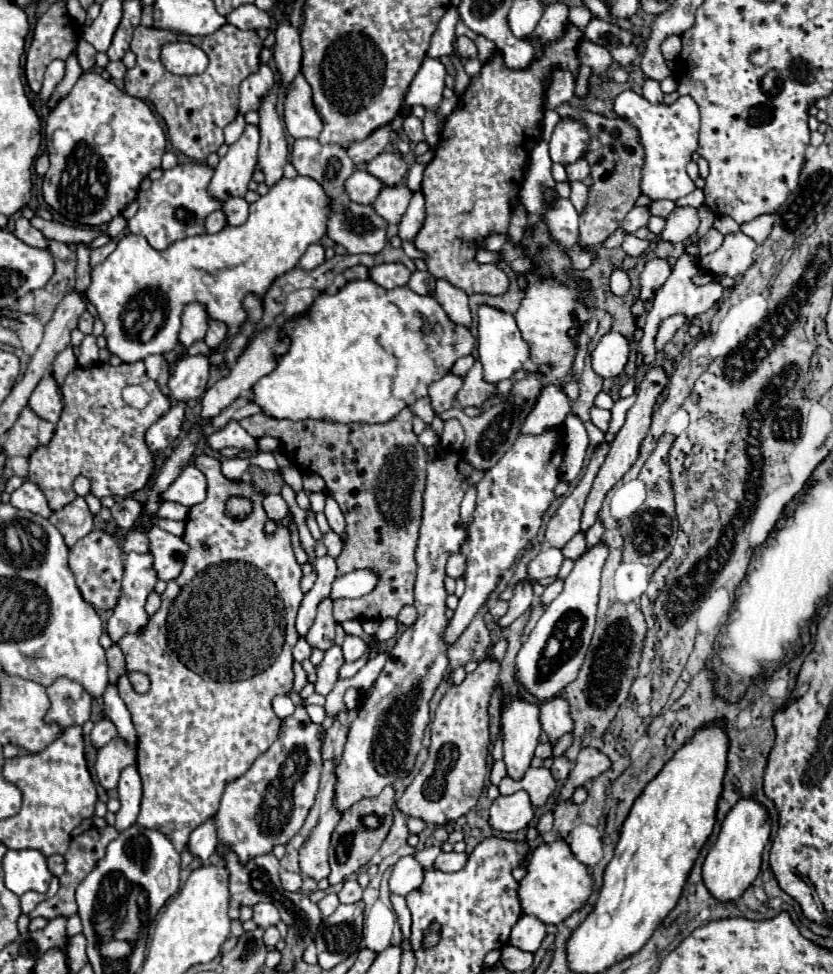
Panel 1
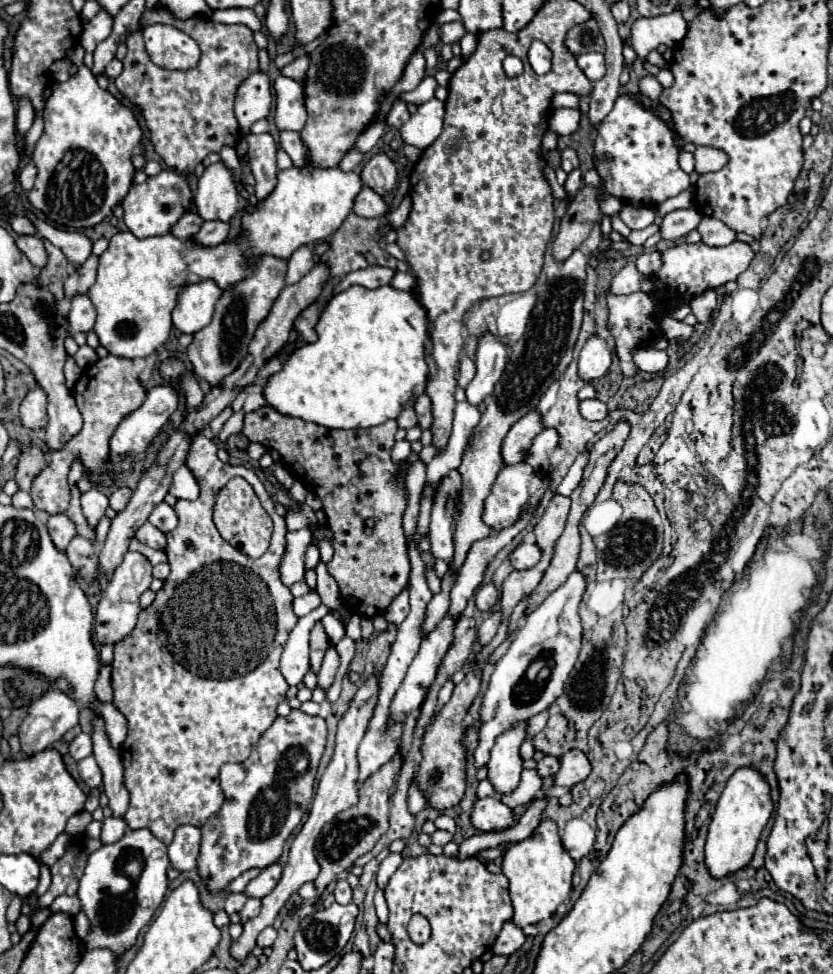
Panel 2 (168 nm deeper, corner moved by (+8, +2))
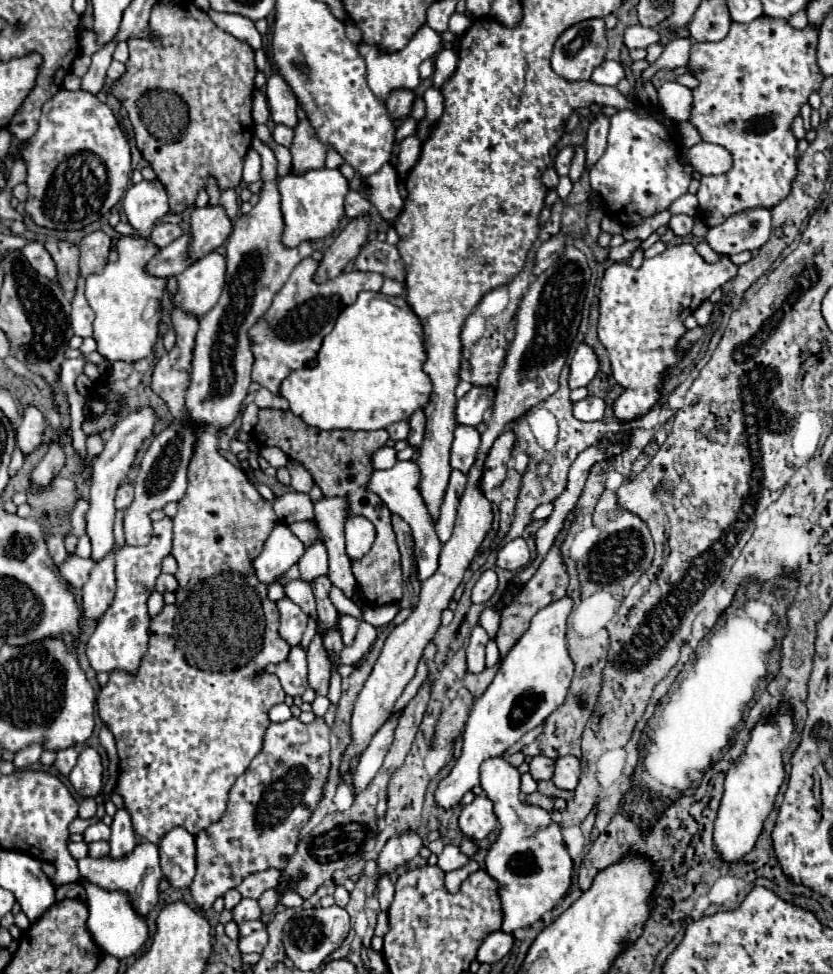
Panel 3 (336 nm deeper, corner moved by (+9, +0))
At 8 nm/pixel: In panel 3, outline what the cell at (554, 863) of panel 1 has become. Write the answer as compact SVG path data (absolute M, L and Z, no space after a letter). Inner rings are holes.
M503 756L485 760L481 766L481 788L487 794L487 798L493 802L493 814L499 822L499 834L495 842L491 844L487 856L485 856L485 870L491 878L497 880L497 892L501 900L501 912L503 912L503 932L515 932L519 928L531 926L537 920L543 918L545 912L549 912L569 890L571 886L571 874L573 874L573 860L569 852L565 850L565 842L561 836L561 826L551 818L551 814L539 806L531 806L521 798L519 792L519 772L507 764Z

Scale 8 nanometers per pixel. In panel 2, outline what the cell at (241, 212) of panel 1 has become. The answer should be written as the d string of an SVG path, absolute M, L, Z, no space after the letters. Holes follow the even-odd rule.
M210 220L210 222L204 222L204 226L192 238L196 242L200 242L202 246L214 246L214 244L220 244L228 238L228 230L230 230L230 222Z

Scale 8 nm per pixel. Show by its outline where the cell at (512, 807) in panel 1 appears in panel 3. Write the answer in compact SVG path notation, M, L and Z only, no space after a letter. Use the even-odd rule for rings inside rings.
M485 794L475 796L475 800L463 808L459 816L459 828L461 832L471 840L483 840L487 838L497 826L493 804L487 800Z

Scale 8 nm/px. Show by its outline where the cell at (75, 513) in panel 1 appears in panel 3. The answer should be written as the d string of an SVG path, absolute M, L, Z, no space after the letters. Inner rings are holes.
M49 536L47 548L49 548L49 554L51 554L51 558L53 558L55 564L61 564L69 556L67 550L65 550L65 546L63 546L63 538L61 536Z

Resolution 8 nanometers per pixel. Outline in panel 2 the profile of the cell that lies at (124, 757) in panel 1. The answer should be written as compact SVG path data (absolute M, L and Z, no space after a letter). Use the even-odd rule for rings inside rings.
M92 756L78 762L78 772L80 772L80 778L90 788L100 788L102 786L102 774L100 774L100 768L98 768L98 764L96 764L96 760Z

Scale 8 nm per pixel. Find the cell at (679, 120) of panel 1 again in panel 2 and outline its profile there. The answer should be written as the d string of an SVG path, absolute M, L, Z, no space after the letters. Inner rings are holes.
M620 94L610 114L598 126L598 138L594 144L596 170L606 182L606 190L620 200L630 200L626 204L632 206L662 204L666 198L686 190L690 178L678 164L680 148L674 138L674 128L654 110L644 108L632 94ZM604 154L612 156L612 160L600 160Z

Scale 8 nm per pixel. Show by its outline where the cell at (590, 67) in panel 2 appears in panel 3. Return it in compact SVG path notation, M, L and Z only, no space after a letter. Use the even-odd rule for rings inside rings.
M605 60L591 74L591 82L601 84L601 86L617 86L619 80L623 80L623 78L625 78L625 70L623 70L621 62L609 62L609 60Z

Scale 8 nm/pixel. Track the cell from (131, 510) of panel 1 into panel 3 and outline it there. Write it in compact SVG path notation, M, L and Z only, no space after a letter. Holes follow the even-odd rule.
M121 484L115 496L115 508L117 510L125 510L127 504L131 504L133 500L133 486L131 484Z

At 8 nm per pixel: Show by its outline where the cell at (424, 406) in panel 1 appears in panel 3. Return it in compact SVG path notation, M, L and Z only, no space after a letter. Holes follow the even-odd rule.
M395 422L391 426L387 426L387 432L389 432L389 438L391 440L405 440L407 438L407 432L409 432L409 424L407 422Z

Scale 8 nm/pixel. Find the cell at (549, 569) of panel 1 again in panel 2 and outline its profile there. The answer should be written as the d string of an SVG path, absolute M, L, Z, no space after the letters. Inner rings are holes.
M522 542L512 554L510 554L510 562L516 570L528 570L534 568L540 562L540 548L532 542Z

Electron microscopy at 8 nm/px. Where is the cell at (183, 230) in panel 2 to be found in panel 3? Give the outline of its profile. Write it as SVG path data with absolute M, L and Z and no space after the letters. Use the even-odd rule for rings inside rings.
M157 224L151 234L149 234L149 242L155 244L157 248L165 248L167 244L171 244L173 240L177 240L183 234L183 228L179 224Z

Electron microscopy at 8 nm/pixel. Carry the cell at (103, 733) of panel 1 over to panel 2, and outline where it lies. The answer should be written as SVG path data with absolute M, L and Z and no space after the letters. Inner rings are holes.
M78 734L72 742L70 742L70 754L76 762L80 762L82 758L90 756L92 754L92 742L90 742L90 736L88 734Z

